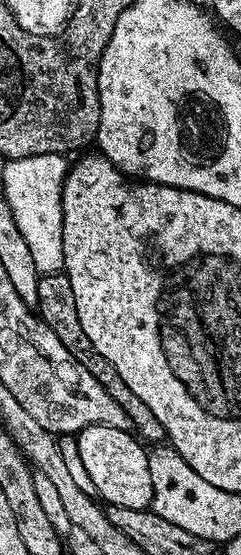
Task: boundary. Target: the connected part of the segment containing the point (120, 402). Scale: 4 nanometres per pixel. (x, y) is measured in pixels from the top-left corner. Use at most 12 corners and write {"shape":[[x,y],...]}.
{"shape":[[63,272],[40,275],[37,315],[105,386],[144,441],[164,439],[157,414],[97,354]]}

